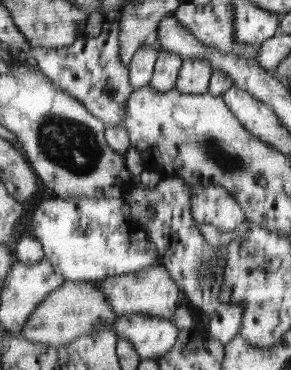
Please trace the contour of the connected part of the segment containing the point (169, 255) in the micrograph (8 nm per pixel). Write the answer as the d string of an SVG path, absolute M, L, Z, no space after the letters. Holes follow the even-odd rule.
M166 175L155 190L148 194L129 191L124 195L126 203L131 207L132 218L137 222L149 221L147 231L150 231L152 241L161 252L165 269L173 277L175 284L186 293L191 305L205 311L209 316L208 333L213 339L227 347L229 341L241 331L243 322L243 305L239 303L223 303L220 288L228 259L221 249L212 248L194 224L191 214L190 186L179 177ZM147 206L155 209L155 218L147 219Z

